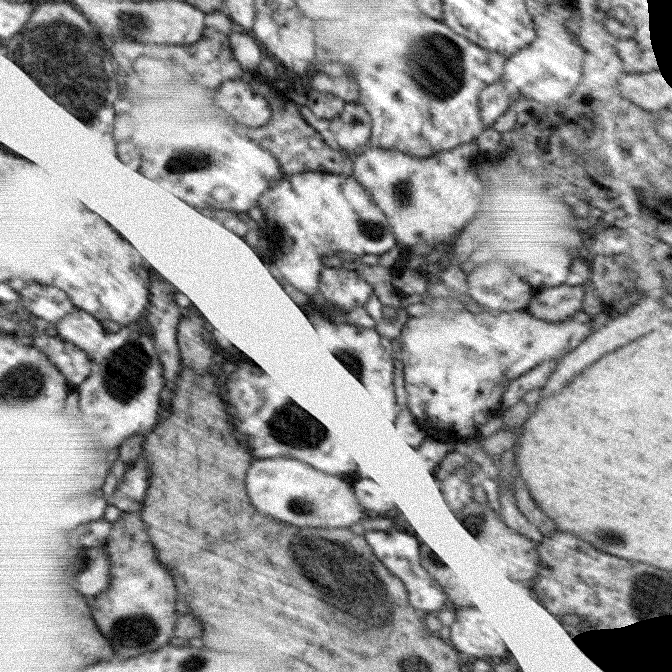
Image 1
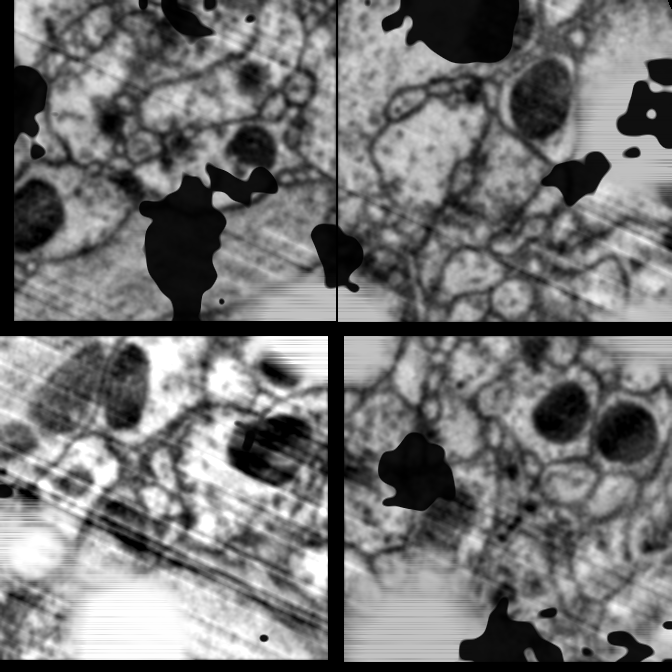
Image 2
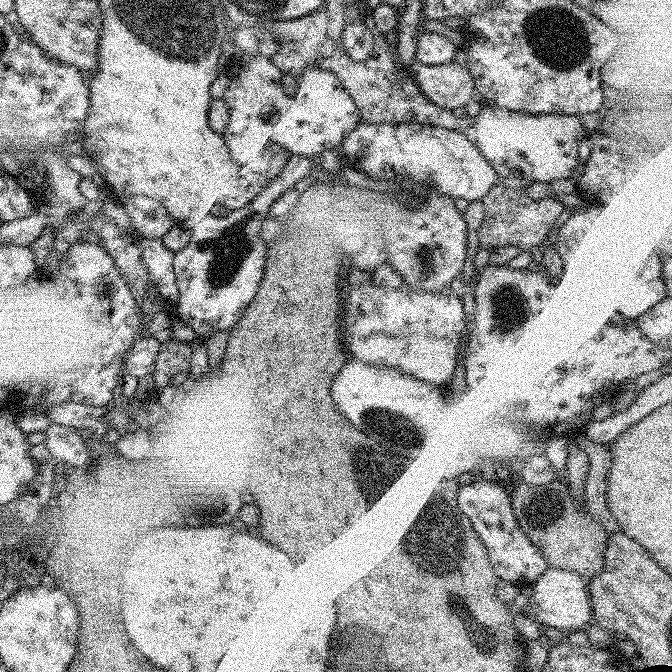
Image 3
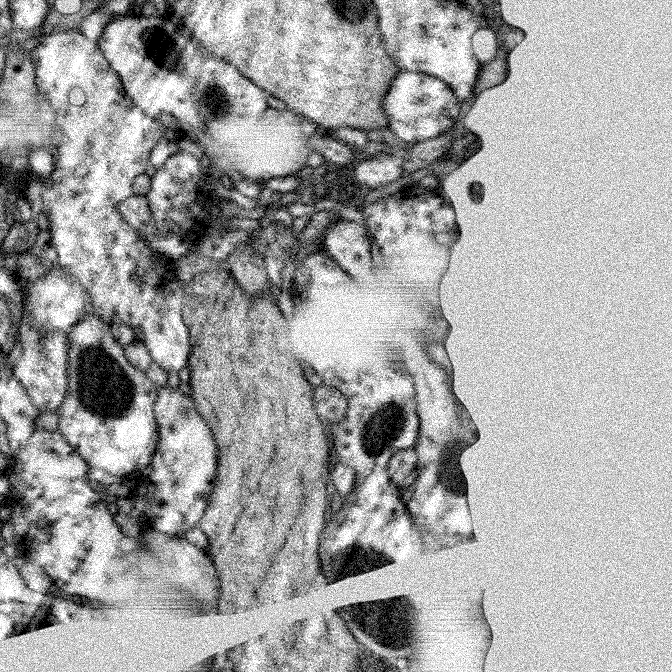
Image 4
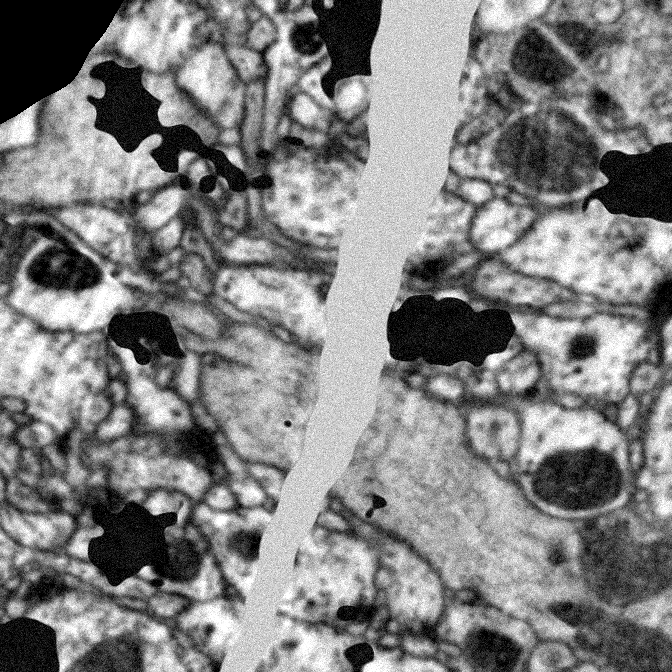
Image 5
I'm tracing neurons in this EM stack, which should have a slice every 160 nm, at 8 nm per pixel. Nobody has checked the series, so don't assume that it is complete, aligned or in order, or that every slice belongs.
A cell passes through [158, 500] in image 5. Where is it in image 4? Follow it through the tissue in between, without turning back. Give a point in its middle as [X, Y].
[56, 300]

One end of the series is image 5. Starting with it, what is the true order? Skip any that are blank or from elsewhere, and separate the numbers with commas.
5, 4, 2, 3, 1

